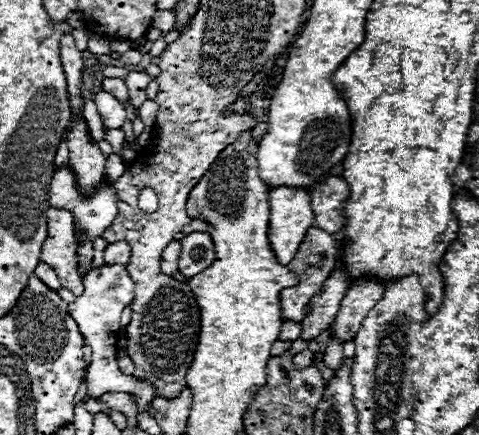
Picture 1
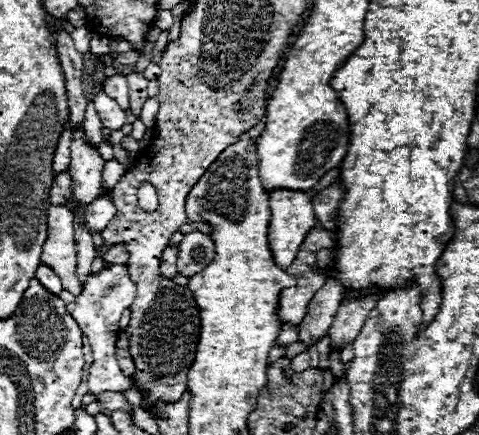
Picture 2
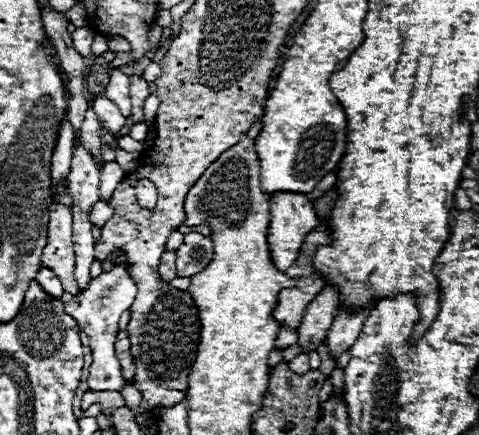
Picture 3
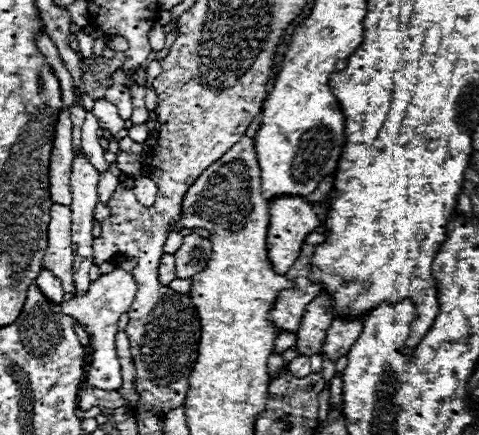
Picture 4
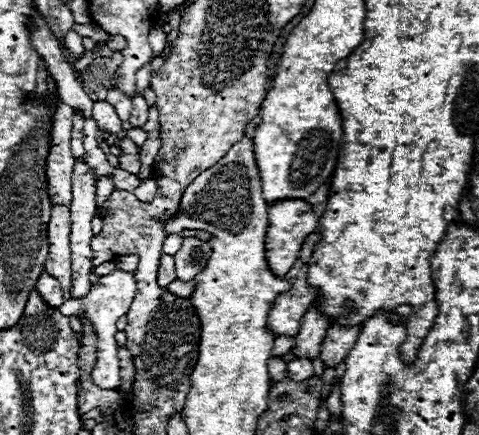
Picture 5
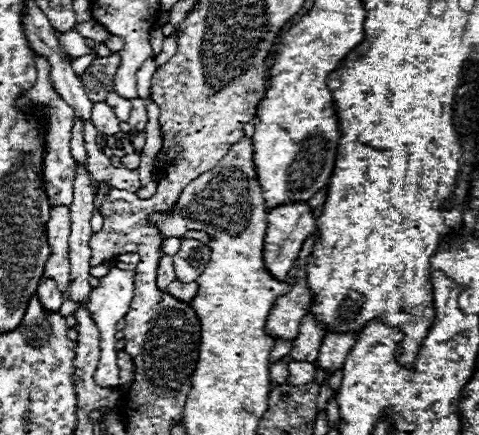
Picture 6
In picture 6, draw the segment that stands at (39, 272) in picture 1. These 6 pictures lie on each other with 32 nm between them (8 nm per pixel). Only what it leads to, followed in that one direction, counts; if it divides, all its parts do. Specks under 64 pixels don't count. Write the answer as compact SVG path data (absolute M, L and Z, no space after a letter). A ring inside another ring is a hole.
M46 276L40 278L36 294L38 294L38 298L40 298L40 302L46 310L58 310L60 304L64 302L62 292L58 290L58 284L52 278L46 278Z

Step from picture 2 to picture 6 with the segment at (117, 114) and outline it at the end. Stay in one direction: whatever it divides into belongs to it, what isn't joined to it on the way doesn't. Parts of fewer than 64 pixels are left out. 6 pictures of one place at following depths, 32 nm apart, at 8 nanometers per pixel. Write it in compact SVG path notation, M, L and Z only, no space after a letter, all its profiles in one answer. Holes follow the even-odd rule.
M96 102L92 108L92 122L96 126L98 132L102 134L118 134L120 132L120 120L116 118L112 106L108 106L106 102Z

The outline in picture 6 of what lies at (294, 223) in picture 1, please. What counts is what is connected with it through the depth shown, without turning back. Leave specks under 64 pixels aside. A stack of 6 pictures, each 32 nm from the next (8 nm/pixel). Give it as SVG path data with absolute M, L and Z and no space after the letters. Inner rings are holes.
M282 204L272 208L268 212L268 232L264 238L264 262L268 272L274 278L284 280L288 270L294 266L304 240L314 232L316 232L316 216L308 204Z

